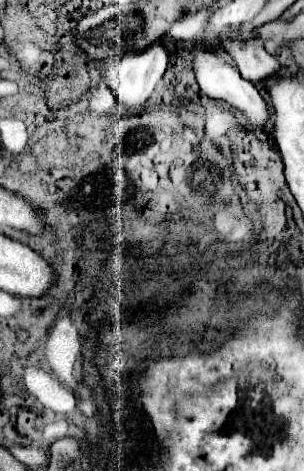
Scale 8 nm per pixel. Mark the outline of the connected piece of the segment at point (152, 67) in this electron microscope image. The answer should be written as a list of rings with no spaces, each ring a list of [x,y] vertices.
[[[157,42],[141,52],[125,52],[117,64],[109,66],[109,70],[105,74],[105,84],[125,110],[135,110],[141,106],[141,102],[145,104],[147,98],[151,96],[155,84],[161,80],[161,76],[167,70],[167,60],[169,60],[169,56],[167,56],[165,48]]]

